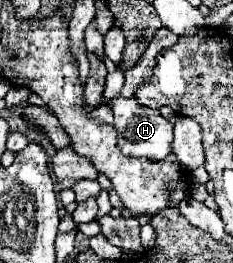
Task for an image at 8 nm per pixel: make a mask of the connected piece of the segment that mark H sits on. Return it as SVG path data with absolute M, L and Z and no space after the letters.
M116 97L108 101L112 115L114 115L114 127L118 129L118 147L122 149L124 155L128 157L146 157L160 161L166 155L170 155L170 145L172 145L172 123L166 121L156 109L138 105L136 97Z

